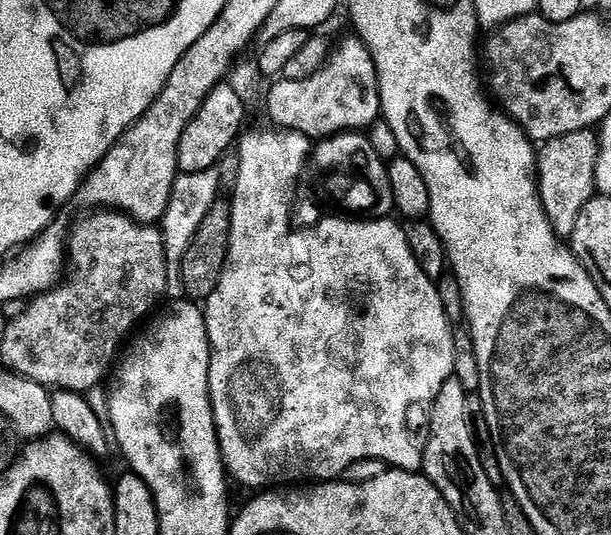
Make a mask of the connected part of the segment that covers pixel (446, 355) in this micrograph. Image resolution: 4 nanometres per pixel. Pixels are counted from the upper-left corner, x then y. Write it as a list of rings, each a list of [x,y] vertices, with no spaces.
[[[269,128],[269,129],[270,129],[270,130],[256,130],[256,131],[254,131],[254,132],[253,132],[253,133],[252,133],[252,134],[249,134],[249,132],[246,132],[246,133],[243,133],[243,134],[242,134],[242,135],[241,135],[241,137],[239,137],[239,139],[238,139],[238,141],[237,141],[237,143],[236,143],[236,151],[237,151],[237,150],[238,150],[238,175],[236,175],[236,176],[235,176],[235,178],[234,178],[234,196],[233,196],[233,195],[232,195],[232,197],[231,197],[231,198],[230,198],[230,199],[229,199],[229,201],[230,201],[230,210],[231,210],[231,220],[230,220],[230,232],[229,232],[229,242],[228,242],[228,243],[227,243],[227,245],[226,245],[226,249],[225,249],[225,261],[224,261],[224,262],[223,262],[223,264],[222,264],[222,271],[221,271],[221,273],[220,273],[220,274],[219,274],[219,276],[218,276],[218,281],[217,281],[217,282],[215,282],[215,283],[213,283],[213,290],[212,290],[212,292],[211,292],[211,296],[210,296],[210,298],[208,298],[208,299],[205,299],[205,302],[204,302],[204,313],[205,313],[205,316],[206,316],[206,331],[207,331],[207,332],[208,332],[208,340],[209,340],[209,341],[210,341],[210,349],[211,349],[211,351],[210,351],[210,403],[211,403],[211,404],[212,404],[212,408],[213,408],[213,409],[214,409],[214,427],[216,427],[216,429],[217,429],[217,430],[218,430],[218,446],[219,446],[219,447],[220,447],[220,449],[221,449],[221,450],[222,450],[222,461],[223,461],[223,463],[224,463],[224,465],[225,465],[225,467],[226,467],[226,469],[227,469],[227,471],[228,471],[228,474],[229,474],[229,477],[230,477],[230,478],[231,478],[231,479],[233,479],[233,481],[234,481],[234,478],[235,478],[235,480],[236,480],[236,481],[238,481],[238,482],[239,482],[239,484],[240,484],[240,485],[242,485],[242,486],[262,486],[262,487],[258,487],[258,488],[266,488],[266,487],[269,487],[269,486],[270,486],[270,485],[271,485],[271,484],[282,484],[282,483],[286,483],[286,484],[317,484],[317,483],[319,483],[319,482],[329,482],[329,481],[331,481],[331,480],[334,480],[334,479],[337,479],[337,478],[338,478],[338,477],[339,477],[339,475],[341,475],[341,474],[338,474],[338,473],[340,473],[340,472],[341,472],[341,470],[342,470],[342,469],[344,469],[344,468],[345,468],[345,466],[346,466],[346,465],[348,465],[348,464],[349,464],[349,462],[366,462],[366,461],[368,461],[368,460],[369,460],[369,458],[375,458],[375,460],[376,460],[376,461],[378,461],[378,462],[386,462],[386,463],[382,463],[382,464],[385,464],[385,465],[386,465],[386,466],[387,466],[387,467],[390,467],[390,468],[393,468],[393,469],[395,469],[395,470],[412,470],[412,471],[417,471],[417,470],[418,470],[418,469],[419,469],[419,467],[421,467],[421,464],[422,464],[422,451],[421,451],[421,449],[420,449],[420,446],[419,446],[419,443],[418,443],[418,442],[417,442],[417,444],[416,444],[416,443],[414,443],[414,438],[413,438],[413,436],[412,436],[412,435],[410,435],[410,430],[409,430],[409,428],[408,428],[408,427],[406,427],[406,421],[408,421],[408,420],[409,420],[409,418],[410,418],[410,409],[412,409],[412,408],[413,408],[413,406],[414,406],[414,405],[416,405],[416,404],[417,404],[417,402],[422,402],[422,401],[424,401],[424,400],[425,400],[425,398],[426,398],[426,400],[425,400],[425,402],[426,402],[426,401],[427,401],[427,400],[430,400],[430,399],[433,399],[433,397],[434,397],[434,395],[435,395],[435,393],[436,393],[436,391],[437,391],[437,390],[438,390],[438,389],[439,389],[439,387],[441,387],[441,385],[442,385],[442,383],[443,383],[443,382],[445,382],[445,381],[446,381],[446,379],[447,379],[447,378],[449,378],[449,377],[451,377],[451,375],[453,375],[453,374],[454,374],[454,373],[455,373],[455,371],[454,371],[454,334],[453,334],[453,332],[452,332],[452,331],[450,331],[450,322],[449,322],[449,320],[448,320],[448,319],[446,319],[446,306],[445,306],[445,304],[444,304],[444,303],[442,303],[442,298],[441,298],[441,296],[440,296],[440,295],[438,295],[438,290],[437,290],[437,288],[436,288],[436,287],[434,287],[434,286],[433,286],[433,284],[432,284],[432,283],[430,283],[430,278],[429,278],[429,276],[428,276],[428,275],[426,275],[426,274],[425,274],[425,272],[424,272],[424,271],[422,271],[422,266],[421,266],[421,264],[420,264],[420,263],[418,263],[418,258],[417,258],[417,256],[416,256],[416,255],[414,255],[414,250],[413,250],[413,248],[412,248],[412,247],[410,247],[410,242],[409,242],[409,240],[408,240],[408,239],[406,239],[406,234],[405,234],[405,232],[404,232],[404,231],[402,231],[402,230],[401,230],[401,228],[400,228],[400,227],[398,227],[398,226],[397,226],[397,224],[396,224],[396,223],[394,223],[394,222],[393,222],[393,220],[392,220],[392,219],[393,219],[393,217],[390,217],[390,216],[387,216],[387,217],[375,217],[375,218],[374,218],[374,219],[373,219],[373,221],[374,221],[374,222],[357,222],[357,220],[356,220],[356,219],[354,219],[354,218],[326,218],[326,217],[323,217],[323,218],[322,218],[322,219],[321,219],[321,220],[320,220],[320,221],[319,221],[319,222],[318,222],[318,223],[317,223],[317,224],[315,224],[315,225],[314,225],[314,226],[312,226],[312,227],[308,227],[308,228],[306,228],[306,229],[295,229],[295,228],[292,228],[292,225],[291,225],[291,222],[290,222],[290,216],[291,216],[291,213],[292,213],[292,199],[291,199],[291,200],[290,200],[290,197],[292,197],[292,196],[293,196],[293,194],[294,194],[294,185],[296,185],[296,184],[297,184],[297,182],[298,182],[298,177],[300,177],[300,176],[301,176],[301,174],[302,174],[302,165],[304,165],[304,164],[305,164],[305,162],[306,162],[306,164],[307,164],[307,162],[308,162],[308,159],[309,159],[309,158],[310,158],[310,157],[311,157],[311,154],[312,154],[312,142],[311,142],[311,139],[309,139],[309,138],[306,138],[306,137],[305,137],[305,136],[304,136],[304,135],[302,135],[302,134],[301,134],[301,133],[300,133],[300,132],[298,132],[298,131],[292,131],[292,130],[286,130],[286,129],[281,129],[281,128]]]

